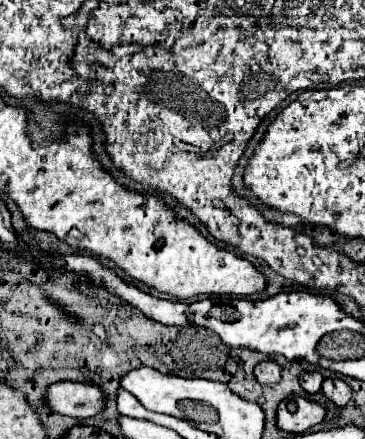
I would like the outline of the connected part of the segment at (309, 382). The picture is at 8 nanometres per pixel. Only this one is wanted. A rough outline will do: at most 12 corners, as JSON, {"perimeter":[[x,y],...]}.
{"perimeter":[[303,372],[299,376],[301,386],[309,394],[317,394],[323,384],[319,372]]}

